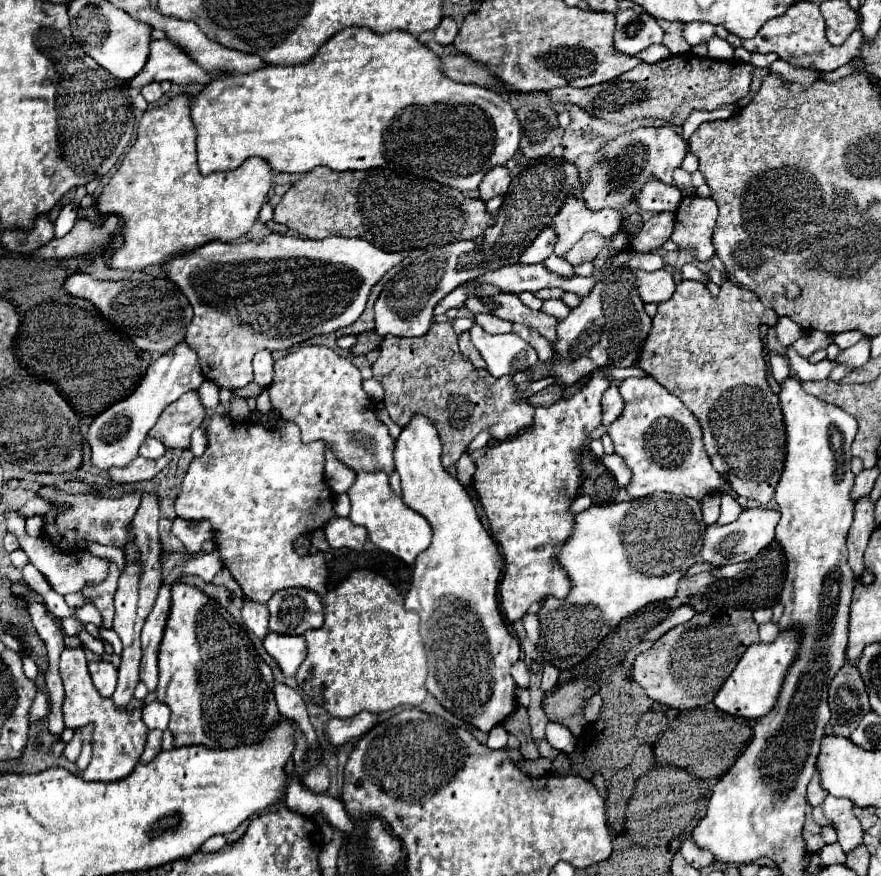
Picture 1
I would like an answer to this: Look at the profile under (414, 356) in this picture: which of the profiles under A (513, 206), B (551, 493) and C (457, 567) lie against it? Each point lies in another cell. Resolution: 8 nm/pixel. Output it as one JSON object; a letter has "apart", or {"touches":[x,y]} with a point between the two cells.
{"A":{"touches":[409,336]},"B":{"touches":[522,430]},"C":{"touches":[436,430]}}

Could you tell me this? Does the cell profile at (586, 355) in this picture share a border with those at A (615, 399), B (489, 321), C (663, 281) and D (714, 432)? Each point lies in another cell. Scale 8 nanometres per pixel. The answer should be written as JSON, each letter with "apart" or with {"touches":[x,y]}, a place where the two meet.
{"A":"apart","B":"apart","C":{"touches":[637,285]},"D":{"touches":[643,341]}}

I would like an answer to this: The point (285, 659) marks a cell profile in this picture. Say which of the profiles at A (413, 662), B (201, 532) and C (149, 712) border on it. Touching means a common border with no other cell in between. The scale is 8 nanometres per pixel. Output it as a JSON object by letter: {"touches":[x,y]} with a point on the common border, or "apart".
{"A":{"touches":[306,654]},"B":"apart","C":"apart"}

